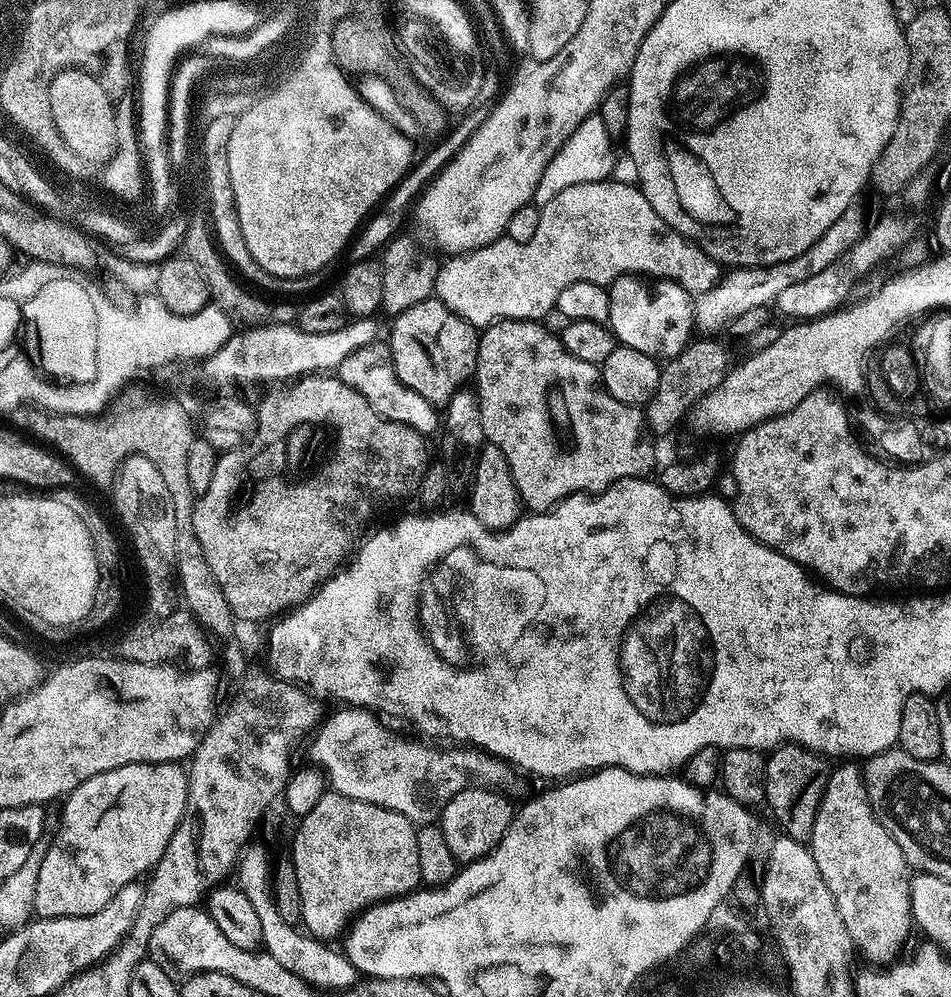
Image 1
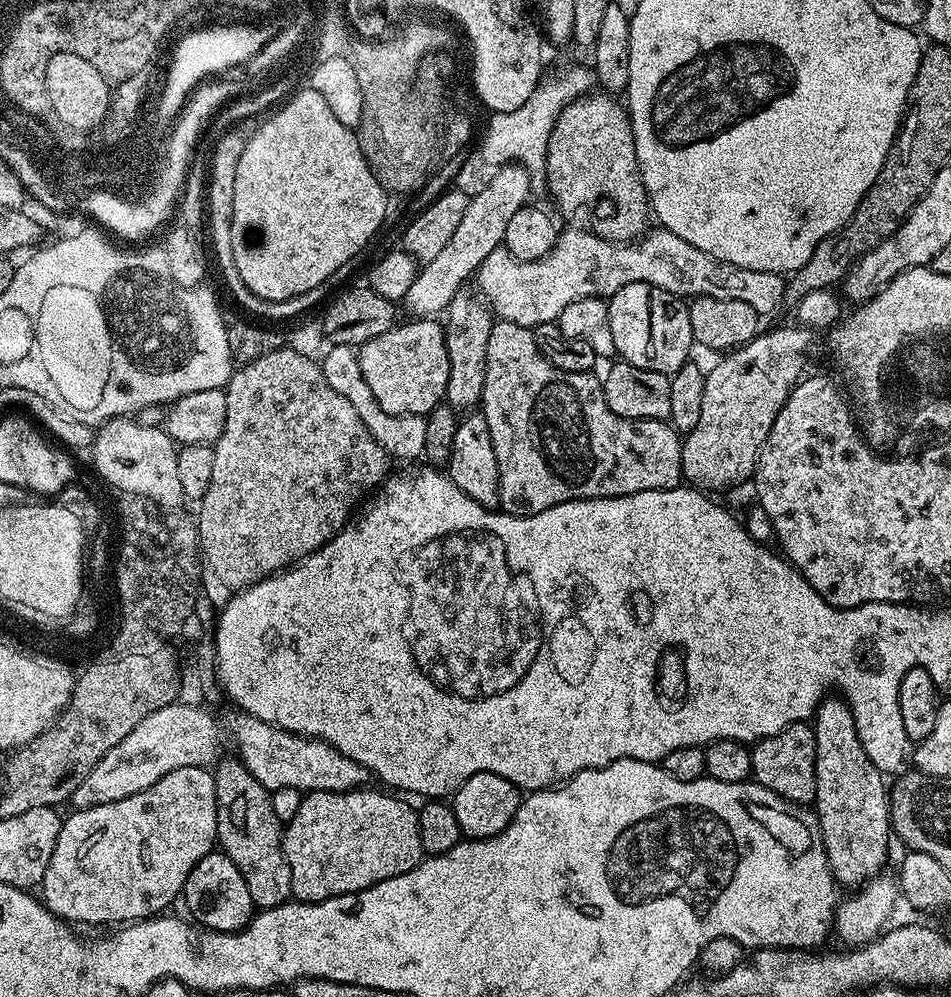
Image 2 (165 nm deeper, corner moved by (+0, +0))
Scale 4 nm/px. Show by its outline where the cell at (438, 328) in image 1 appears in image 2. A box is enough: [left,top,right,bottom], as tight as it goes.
[359,318,450,417]

